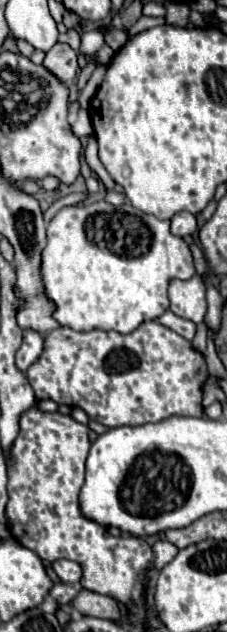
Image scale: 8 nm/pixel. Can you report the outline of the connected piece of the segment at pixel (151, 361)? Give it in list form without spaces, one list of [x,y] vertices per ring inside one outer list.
[[[144,321],[138,329],[128,335],[116,331],[72,331],[70,327],[58,327],[44,337],[42,357],[30,365],[26,377],[36,393],[36,399],[52,399],[58,405],[78,407],[86,415],[106,427],[122,425],[146,425],[158,423],[172,415],[178,417],[202,417],[202,385],[208,379],[206,361],[200,351],[192,347],[190,341],[166,329],[158,321]]]

